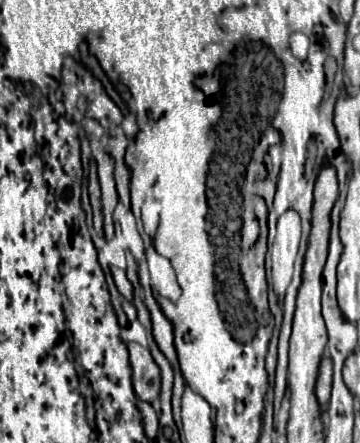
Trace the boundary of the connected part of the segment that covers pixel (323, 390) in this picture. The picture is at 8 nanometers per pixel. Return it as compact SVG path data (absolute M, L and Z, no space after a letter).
M323 358L321 370L319 370L319 380L317 380L317 398L319 398L321 408L327 406L329 392L331 392L331 364L327 358Z

